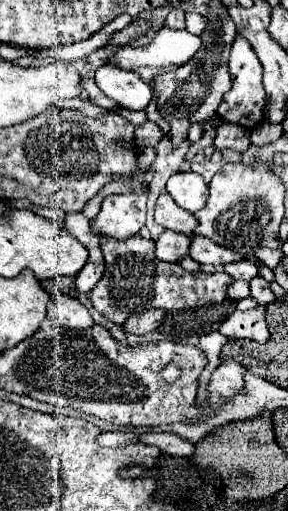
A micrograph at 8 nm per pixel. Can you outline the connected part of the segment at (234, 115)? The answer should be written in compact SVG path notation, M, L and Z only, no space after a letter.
M237 35L233 45L231 45L231 55L229 55L229 73L231 73L231 91L223 95L223 101L217 109L217 115L223 121L229 123L239 123L245 129L253 129L257 123L263 121L263 109L267 103L267 95L265 95L265 87L261 83L261 75L263 75L263 67L253 51L253 47L249 45L249 41L243 35Z

